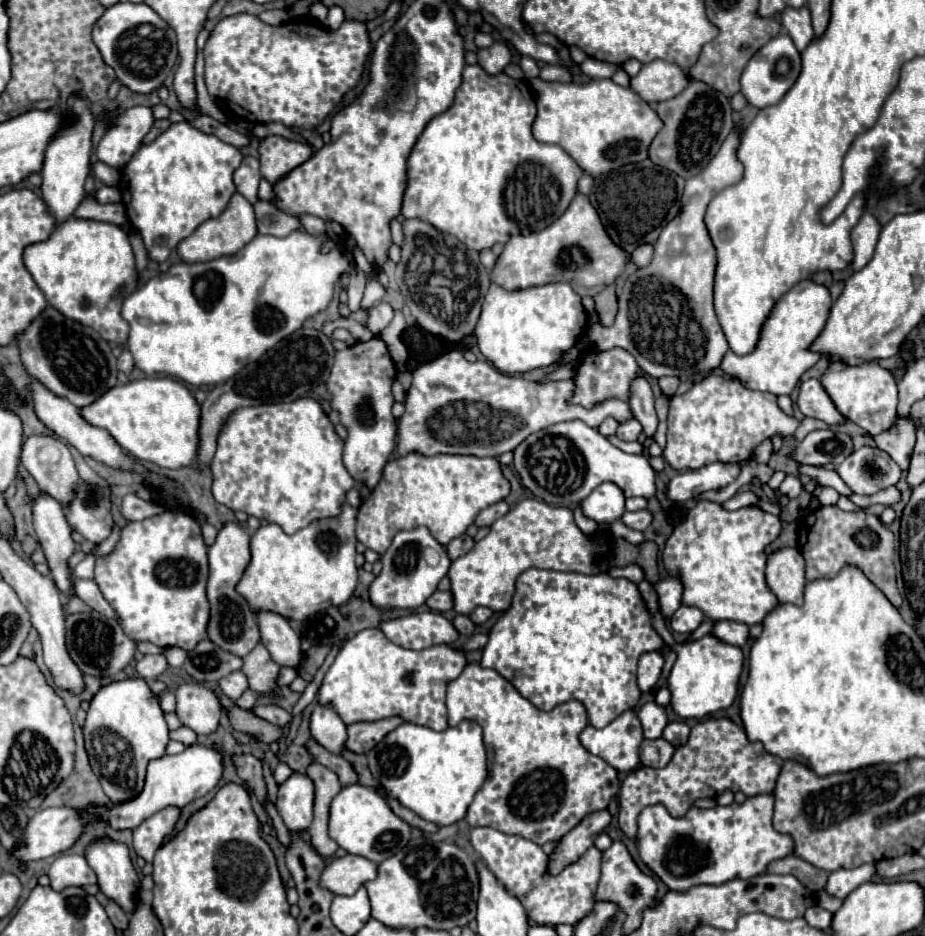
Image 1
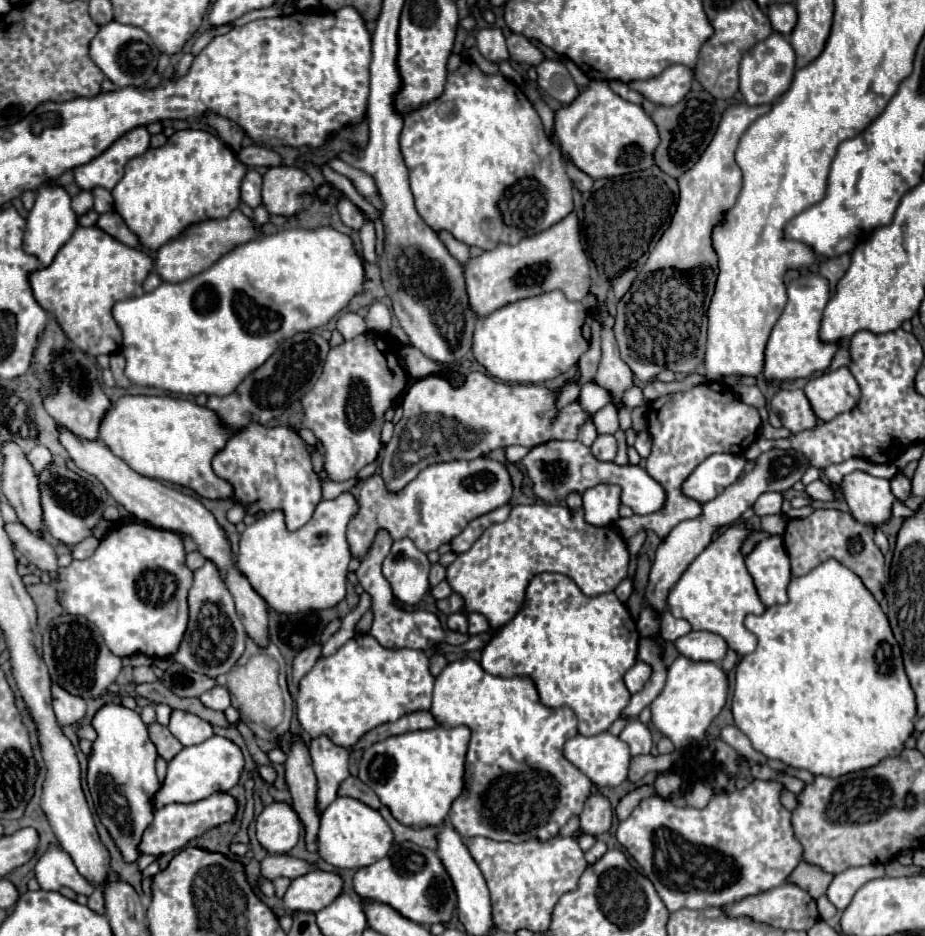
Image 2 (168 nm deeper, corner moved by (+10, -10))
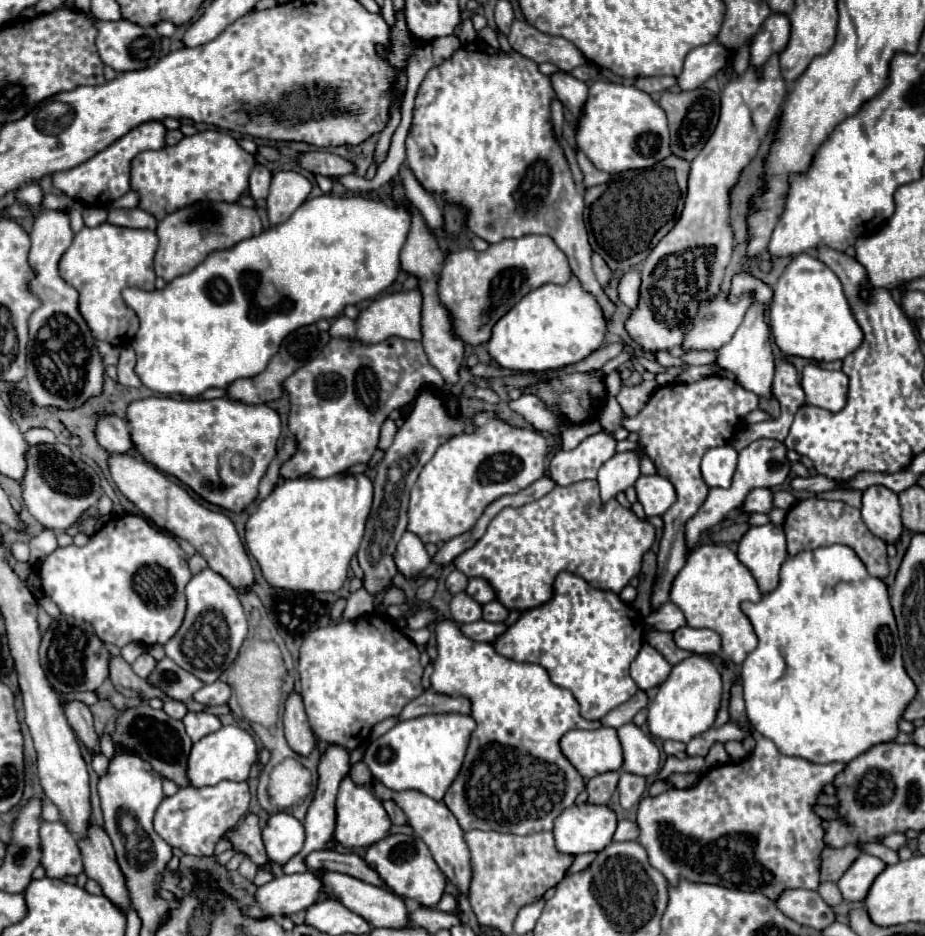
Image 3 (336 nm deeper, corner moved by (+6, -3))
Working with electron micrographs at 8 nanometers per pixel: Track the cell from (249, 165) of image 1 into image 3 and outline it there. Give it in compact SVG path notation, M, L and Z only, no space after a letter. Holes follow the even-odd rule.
M255 165L255 169L251 171L251 179L249 179L249 191L253 199L265 199L269 193L269 185L271 185L271 171L265 165Z

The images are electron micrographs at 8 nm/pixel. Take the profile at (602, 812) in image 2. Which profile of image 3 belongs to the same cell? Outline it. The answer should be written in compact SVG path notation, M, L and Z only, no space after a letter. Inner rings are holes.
M607 771L589 779L587 783L589 801L597 805L605 805L611 799L613 791L617 789L617 781L619 781L619 771Z

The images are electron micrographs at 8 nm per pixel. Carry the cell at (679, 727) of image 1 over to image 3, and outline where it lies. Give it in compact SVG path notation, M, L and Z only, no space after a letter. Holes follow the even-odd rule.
M665 741L665 753L667 755L673 755L677 759L687 759L687 751L685 751L685 743L679 743L679 741Z

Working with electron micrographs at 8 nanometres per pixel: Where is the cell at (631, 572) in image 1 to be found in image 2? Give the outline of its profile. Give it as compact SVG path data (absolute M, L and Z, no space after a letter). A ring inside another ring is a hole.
M627 576L627 578L623 578L623 580L617 584L617 588L615 588L613 592L615 592L615 596L619 596L619 600L627 602L627 598L629 598L631 590L633 590L633 580Z

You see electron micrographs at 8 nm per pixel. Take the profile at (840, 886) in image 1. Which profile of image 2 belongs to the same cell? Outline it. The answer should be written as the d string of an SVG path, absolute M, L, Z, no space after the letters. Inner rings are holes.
M869 864L859 868L847 868L845 872L837 874L827 888L827 898L837 910L845 910L855 896L855 892L873 878L883 878L885 868L881 864Z

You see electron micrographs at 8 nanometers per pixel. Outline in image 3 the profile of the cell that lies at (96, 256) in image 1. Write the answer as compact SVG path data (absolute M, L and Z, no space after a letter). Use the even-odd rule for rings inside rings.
M101 223L93 229L83 227L75 235L71 247L61 257L59 273L71 287L75 287L79 291L79 309L81 309L95 339L107 341L117 347L129 345L133 341L133 337L139 329L139 319L137 319L135 311L129 309L127 303L123 301L121 291L127 287L137 287L137 289L145 289L145 291L155 289L155 271L153 271L155 251L157 251L157 235L155 235L155 231L149 231L149 229L127 229L127 227L111 225L111 223Z

